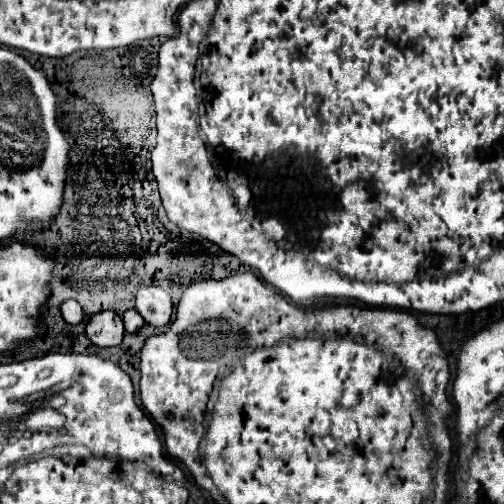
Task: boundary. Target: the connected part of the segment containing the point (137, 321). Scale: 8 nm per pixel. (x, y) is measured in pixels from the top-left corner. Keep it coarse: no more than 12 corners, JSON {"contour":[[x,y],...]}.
{"contour":[[134,308],[122,314],[126,332],[136,332],[144,326]]}

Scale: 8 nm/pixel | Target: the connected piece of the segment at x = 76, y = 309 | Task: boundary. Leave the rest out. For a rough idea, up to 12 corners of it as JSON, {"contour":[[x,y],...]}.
{"contour":[[64,300],[60,314],[68,324],[82,322],[82,308],[76,300]]}

